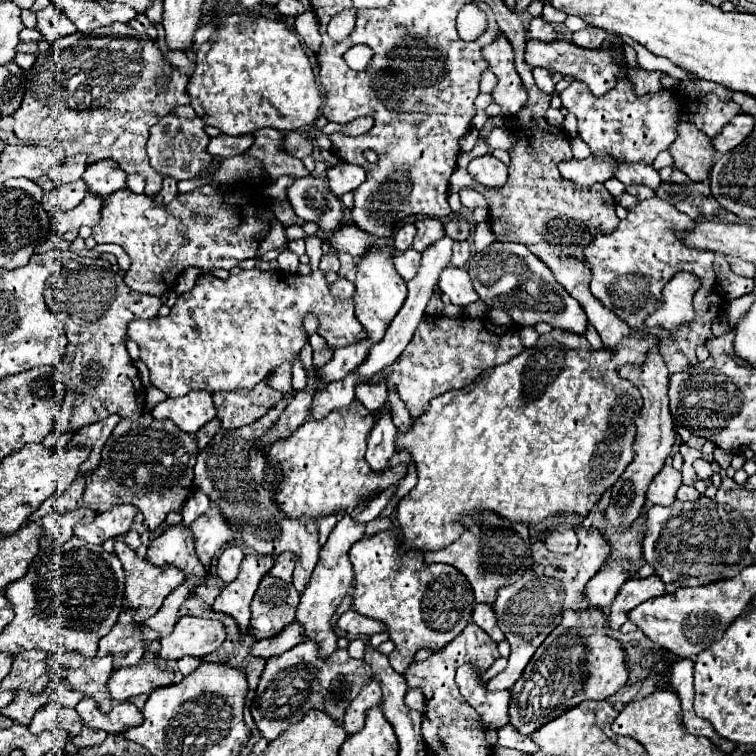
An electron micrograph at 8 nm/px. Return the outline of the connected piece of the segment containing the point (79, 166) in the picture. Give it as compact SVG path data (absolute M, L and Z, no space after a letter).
M79 153L79 155L75 155L75 157L63 159L63 163L57 165L57 167L53 167L53 169L47 173L47 177L49 177L55 185L67 185L67 183L71 183L71 181L81 179L81 175L85 173L85 169L87 169L85 155Z

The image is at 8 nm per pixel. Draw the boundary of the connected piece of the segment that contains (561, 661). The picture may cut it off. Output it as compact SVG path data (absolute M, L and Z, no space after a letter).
M601 609L565 611L561 623L541 643L527 663L521 679L511 689L509 723L525 735L531 735L543 723L563 715L581 701L601 701L617 693L627 683L625 651L619 641L603 633L605 613Z

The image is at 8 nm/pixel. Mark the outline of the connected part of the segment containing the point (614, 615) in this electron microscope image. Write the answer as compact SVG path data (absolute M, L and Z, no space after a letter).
M653 575L653 577L647 577L647 579L629 579L625 581L625 585L619 589L617 597L613 599L611 603L611 611L609 611L609 627L611 629L619 629L625 621L627 621L627 613L653 599L653 597L659 597L665 593L665 583Z

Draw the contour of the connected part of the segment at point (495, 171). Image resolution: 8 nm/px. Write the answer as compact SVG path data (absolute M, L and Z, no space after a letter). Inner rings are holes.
M491 153L469 163L469 175L485 187L503 187L507 181L507 167Z

